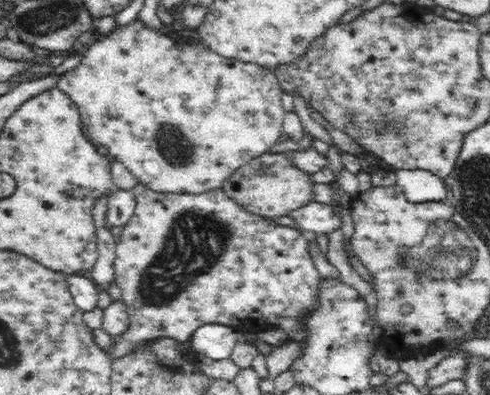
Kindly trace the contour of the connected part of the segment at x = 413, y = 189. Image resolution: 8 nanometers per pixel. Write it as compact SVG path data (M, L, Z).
M425 170L395 171L396 183L403 187L407 199L413 203L441 202L447 197L446 180Z

